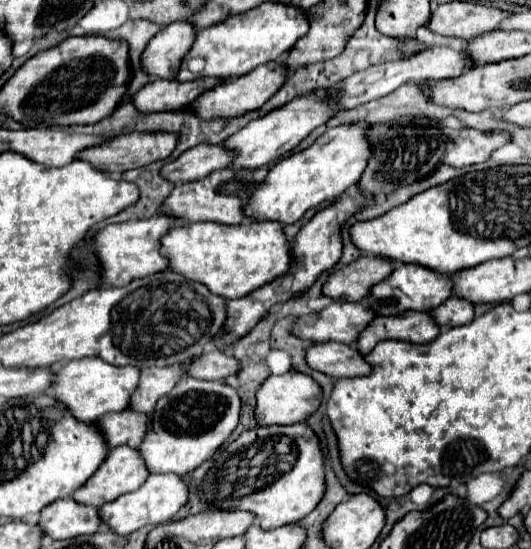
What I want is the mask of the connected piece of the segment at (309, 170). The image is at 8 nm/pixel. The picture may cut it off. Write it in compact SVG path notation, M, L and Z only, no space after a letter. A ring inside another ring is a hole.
M343 123L327 129L311 147L285 157L269 171L265 181L249 199L245 215L249 215L253 221L271 219L287 225L299 221L307 209L339 197L351 185L357 185L357 179L361 179L369 155L373 155L369 133L371 125L359 123Z

